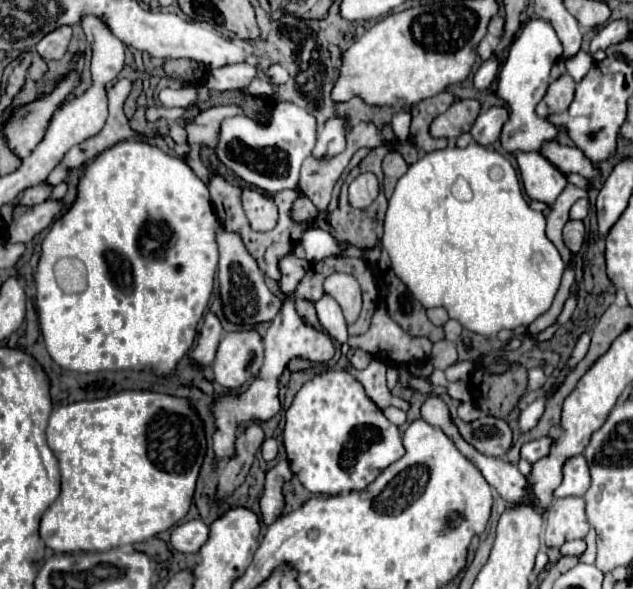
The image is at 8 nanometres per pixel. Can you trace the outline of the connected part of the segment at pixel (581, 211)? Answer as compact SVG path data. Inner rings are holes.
M580 198L574 202L574 206L570 208L570 220L584 220L588 214L588 200Z

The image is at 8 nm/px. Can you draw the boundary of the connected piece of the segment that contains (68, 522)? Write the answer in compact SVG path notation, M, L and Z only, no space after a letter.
M122 390L102 400L69 403L54 408L46 436L62 472L62 492L56 504L44 512L40 524L40 536L54 552L102 552L144 542L188 514L206 456L204 422L192 408L190 398L150 390Z

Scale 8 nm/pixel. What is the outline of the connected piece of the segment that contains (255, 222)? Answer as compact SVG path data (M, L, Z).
M246 188L242 194L242 206L250 226L256 232L268 232L276 226L278 208L274 206L274 202L270 202L270 198L264 192L256 188Z

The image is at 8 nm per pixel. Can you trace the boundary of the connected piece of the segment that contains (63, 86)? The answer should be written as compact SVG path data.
M70 72L70 76L64 78L52 94L28 106L22 106L14 112L12 120L4 126L2 132L8 138L10 150L14 150L18 158L26 158L34 150L34 146L42 140L42 130L46 130L54 110L58 108L60 102L70 98L70 92L78 82L80 82L78 74Z

